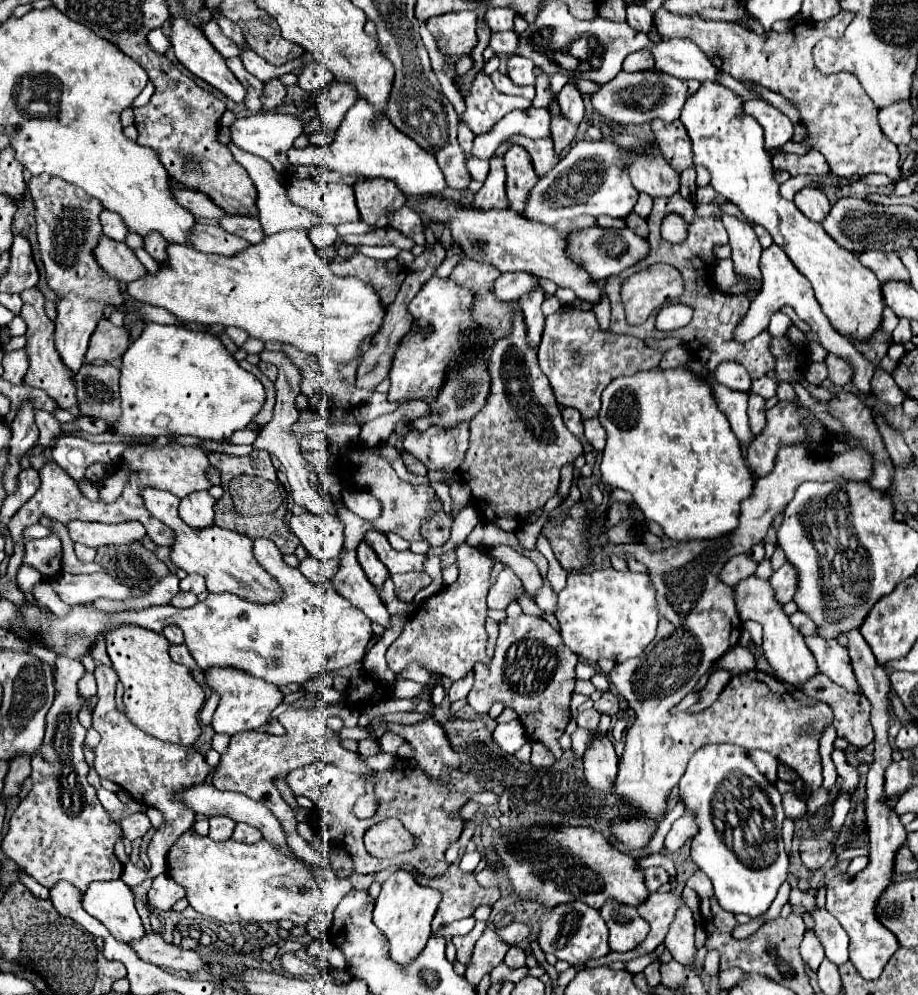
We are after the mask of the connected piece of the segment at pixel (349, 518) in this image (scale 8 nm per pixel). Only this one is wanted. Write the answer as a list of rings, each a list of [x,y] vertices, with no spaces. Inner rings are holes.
[[[333,496],[333,500],[335,500],[337,518],[343,520],[343,524],[345,524],[345,542],[347,542],[345,548],[347,548],[347,550],[355,550],[355,548],[359,546],[359,542],[363,540],[363,534],[369,530],[369,524],[367,524],[363,518],[359,518],[357,514],[353,514],[353,512],[343,504],[341,498],[335,498],[335,496]]]

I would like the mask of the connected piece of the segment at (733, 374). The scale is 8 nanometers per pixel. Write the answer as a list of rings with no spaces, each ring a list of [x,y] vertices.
[[[725,360],[725,362],[721,362],[721,364],[717,366],[717,370],[713,372],[713,378],[715,378],[719,384],[731,388],[731,390],[749,392],[749,388],[751,388],[751,378],[749,378],[747,370],[745,370],[739,362],[735,362],[735,360]]]

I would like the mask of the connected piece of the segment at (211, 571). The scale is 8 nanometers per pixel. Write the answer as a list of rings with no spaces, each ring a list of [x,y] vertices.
[[[143,488],[141,498],[143,498],[149,514],[173,530],[175,540],[171,544],[171,562],[177,568],[185,570],[187,574],[197,572],[197,574],[205,576],[209,592],[233,592],[233,594],[239,594],[239,596],[243,596],[247,600],[255,600],[255,602],[271,602],[279,596],[277,582],[257,564],[257,560],[251,552],[251,548],[253,548],[251,538],[247,538],[243,534],[235,534],[235,532],[219,528],[219,526],[191,530],[191,526],[187,526],[177,514],[179,498],[169,492],[163,492],[157,488]]]

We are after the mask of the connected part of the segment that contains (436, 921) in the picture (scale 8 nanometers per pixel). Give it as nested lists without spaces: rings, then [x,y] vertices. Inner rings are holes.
[[[451,864],[445,874],[439,878],[425,880],[425,884],[435,886],[443,892],[443,900],[439,904],[439,910],[433,918],[433,932],[441,930],[443,926],[469,918],[477,906],[487,904],[493,906],[499,900],[497,888],[485,888],[475,880],[475,874],[461,872],[457,864]]]

